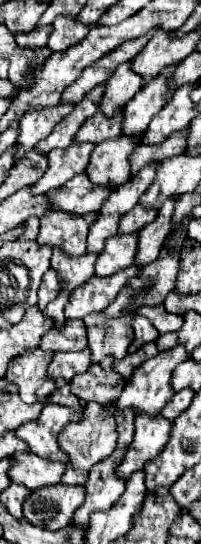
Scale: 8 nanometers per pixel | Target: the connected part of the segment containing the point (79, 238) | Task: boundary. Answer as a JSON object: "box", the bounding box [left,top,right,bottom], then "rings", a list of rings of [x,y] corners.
{"box":[39,211,99,257],"rings":[[[51,211],[41,217],[39,227],[39,243],[47,243],[49,247],[61,247],[69,255],[77,257],[85,253],[87,247],[87,231],[89,225],[99,217],[99,211],[89,215],[75,215],[65,211]]]}

